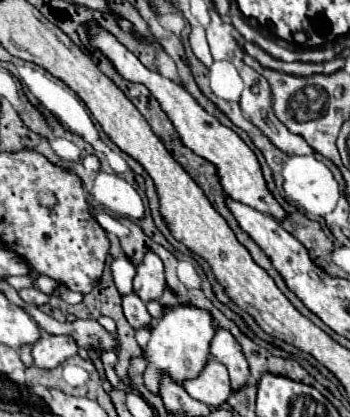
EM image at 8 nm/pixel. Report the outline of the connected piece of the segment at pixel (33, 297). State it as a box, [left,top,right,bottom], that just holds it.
[18,287,50,307]

